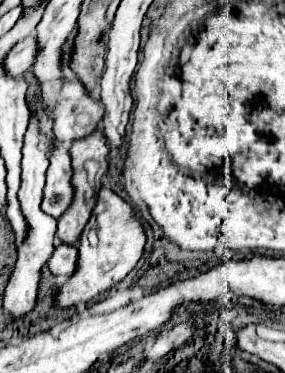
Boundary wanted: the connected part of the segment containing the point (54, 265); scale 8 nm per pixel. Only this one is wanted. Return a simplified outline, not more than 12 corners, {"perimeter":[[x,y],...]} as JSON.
{"perimeter":[[64,243],[48,261],[52,275],[70,277],[76,271],[78,249]]}

